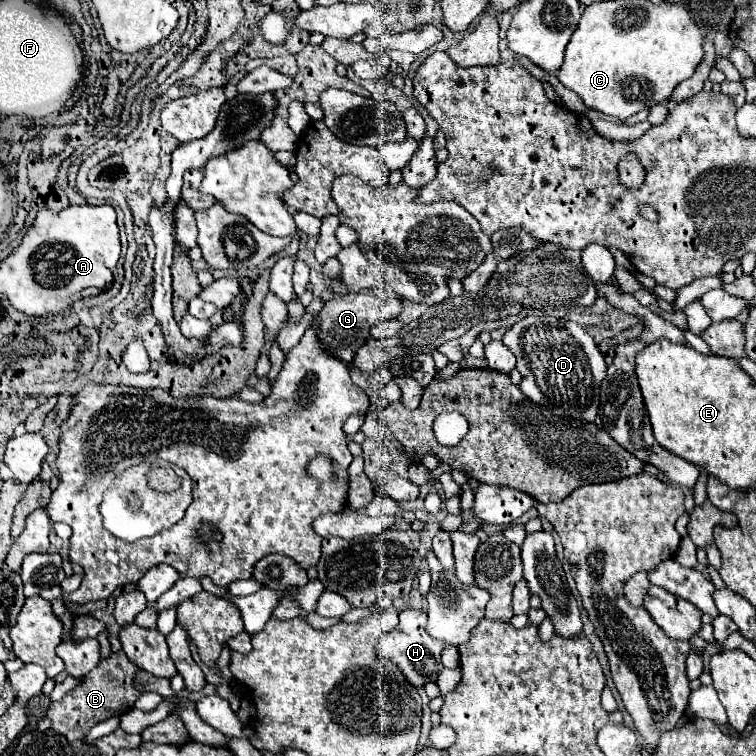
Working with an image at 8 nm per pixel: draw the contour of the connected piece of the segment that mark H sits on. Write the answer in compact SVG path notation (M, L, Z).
M403 610L399 612L399 624L393 632L389 632L377 646L377 654L397 664L397 668L403 672L407 682L415 688L423 688L427 682L435 682L439 672L443 670L441 664L441 652L447 646L443 640L435 640L427 634L427 614L423 610Z

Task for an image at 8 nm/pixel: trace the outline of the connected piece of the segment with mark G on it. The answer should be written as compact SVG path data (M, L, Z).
M377 288L377 290L367 290L367 292L351 292L347 296L341 298L333 298L329 302L325 302L323 310L319 312L319 338L323 340L323 346L327 348L327 352L331 352L333 356L341 358L345 364L349 364L355 356L355 352L365 344L365 340L371 334L373 324L381 322L381 320L391 320L397 318L403 310L401 304L401 296L397 296L391 290L385 288Z

